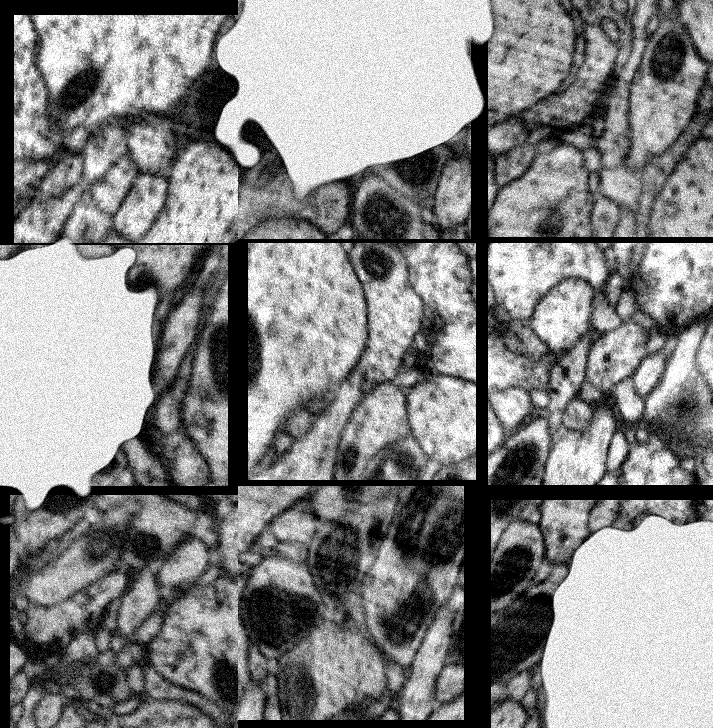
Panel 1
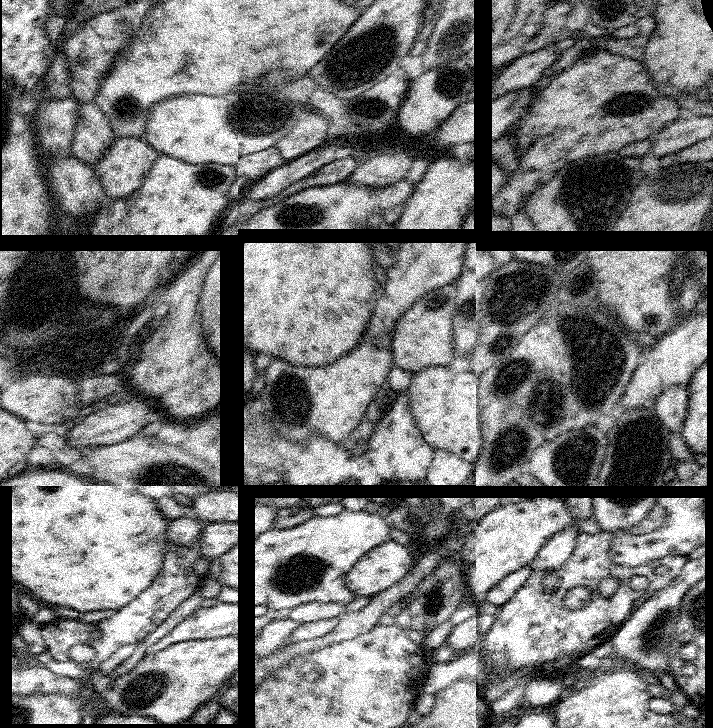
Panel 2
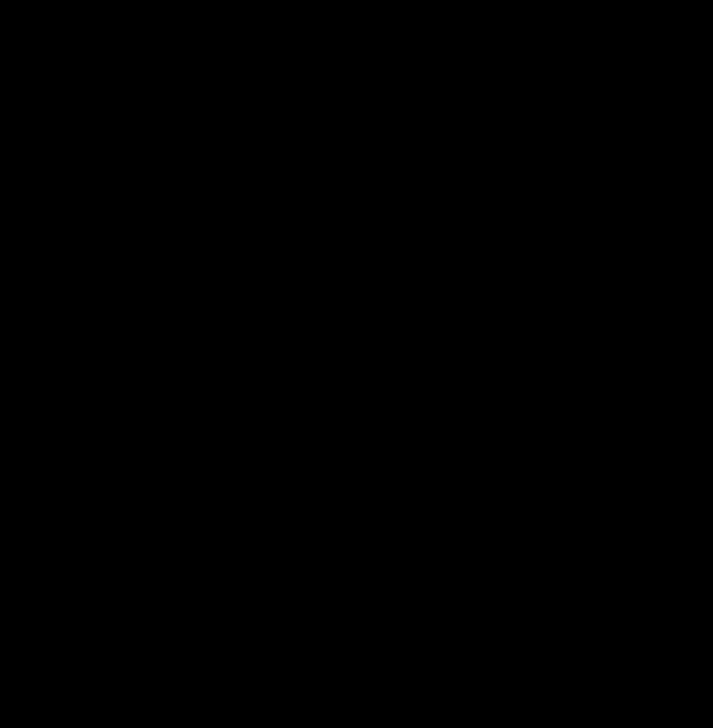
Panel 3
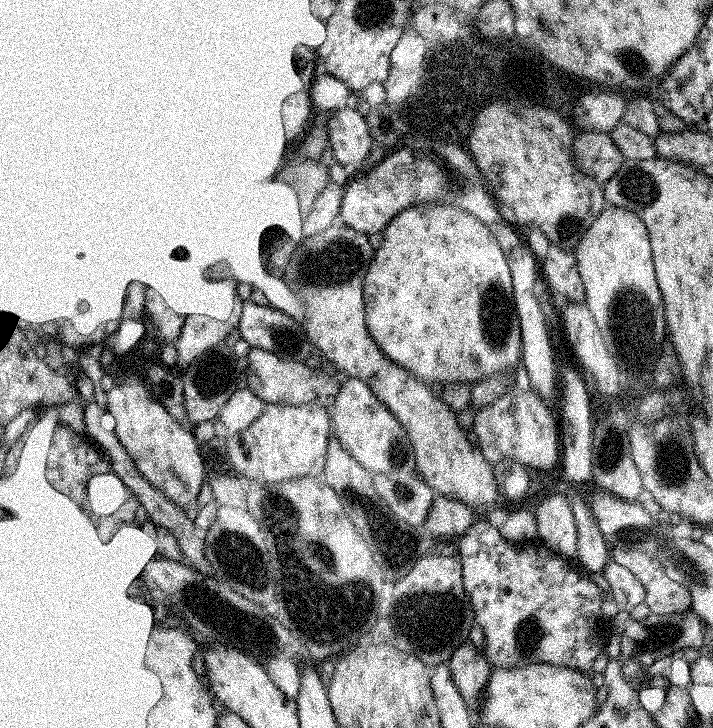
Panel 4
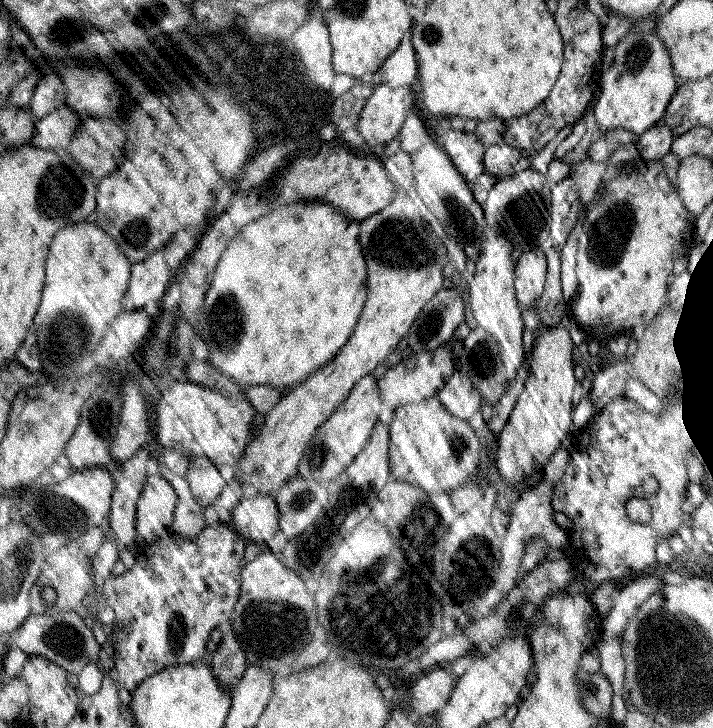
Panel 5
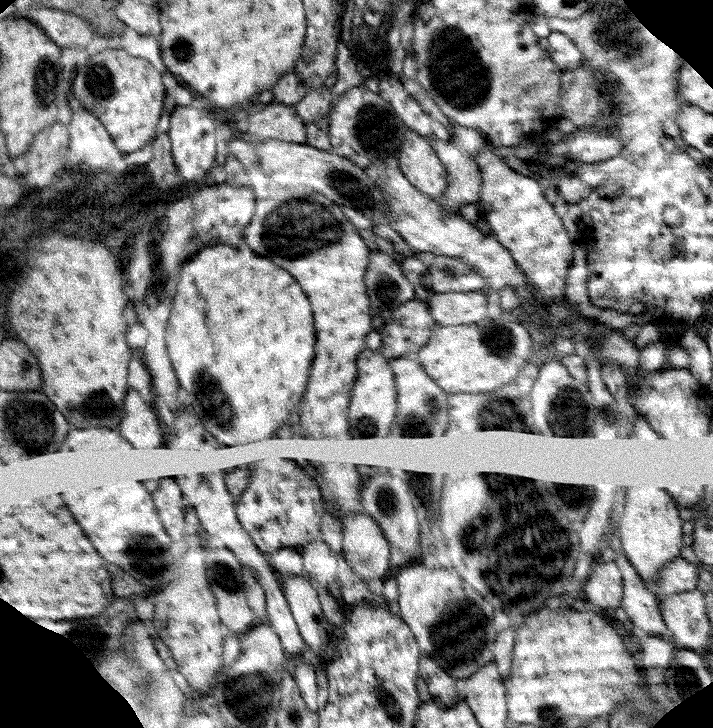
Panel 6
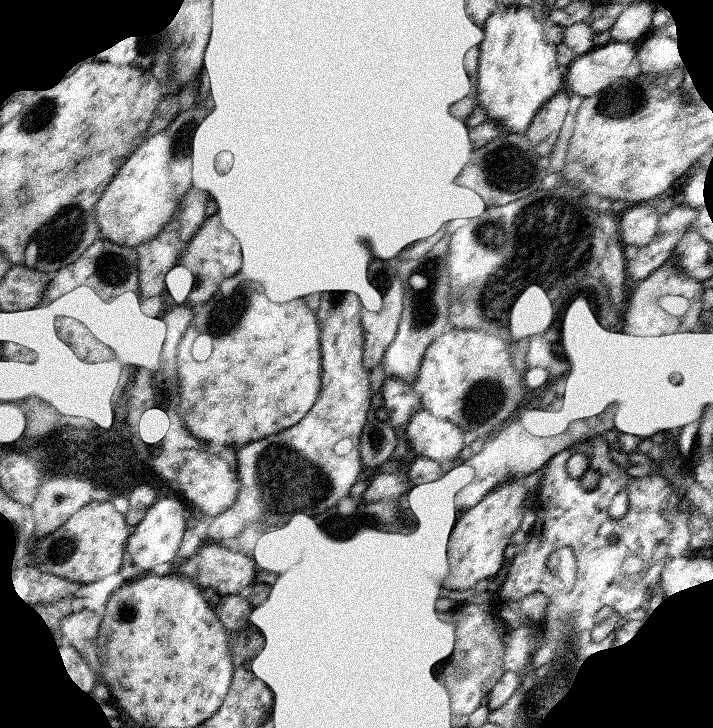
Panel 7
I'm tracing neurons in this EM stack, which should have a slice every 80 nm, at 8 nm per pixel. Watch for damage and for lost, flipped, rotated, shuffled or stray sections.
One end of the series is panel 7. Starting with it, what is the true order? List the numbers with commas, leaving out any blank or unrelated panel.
7, 6, 5, 4, 2, 1

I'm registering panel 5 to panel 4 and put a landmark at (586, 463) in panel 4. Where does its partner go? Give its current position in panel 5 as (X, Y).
(127, 439)

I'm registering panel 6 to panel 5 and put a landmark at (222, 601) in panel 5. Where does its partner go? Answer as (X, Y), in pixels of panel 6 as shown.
(409, 655)

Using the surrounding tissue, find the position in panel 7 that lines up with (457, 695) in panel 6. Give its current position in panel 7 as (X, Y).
(521, 115)

